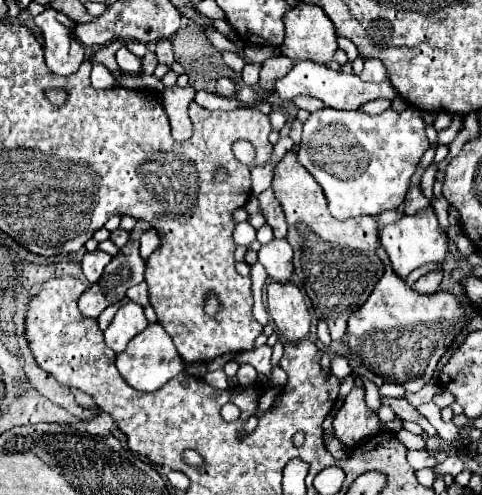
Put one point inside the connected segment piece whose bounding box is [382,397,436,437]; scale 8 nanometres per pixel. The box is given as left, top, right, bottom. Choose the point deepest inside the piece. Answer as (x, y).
(401, 407)

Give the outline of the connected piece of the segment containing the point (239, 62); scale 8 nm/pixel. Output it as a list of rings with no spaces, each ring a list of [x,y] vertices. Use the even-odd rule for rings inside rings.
[[[225,51],[222,53],[222,57],[225,63],[230,67],[236,75],[240,75],[245,66],[245,61],[241,59],[236,53],[231,51]]]

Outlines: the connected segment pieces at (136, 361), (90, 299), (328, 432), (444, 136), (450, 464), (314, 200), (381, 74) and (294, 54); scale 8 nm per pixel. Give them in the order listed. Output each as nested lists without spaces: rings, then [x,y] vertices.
[[[158,323],[148,325],[140,335],[136,335],[128,343],[126,351],[116,357],[116,367],[128,385],[146,393],[160,389],[166,381],[170,381],[172,377],[186,369],[186,365],[180,361],[180,355],[176,353],[176,347],[172,345],[172,339],[164,329],[160,329]]]
[[[128,241],[106,265],[100,281],[90,285],[78,299],[80,313],[96,319],[108,305],[126,297],[126,291],[144,281],[144,261],[138,253],[138,241]]]
[[[340,398],[337,399],[334,405],[334,409],[333,409],[334,411],[330,412],[326,416],[322,424],[322,427],[324,429],[323,438],[324,438],[325,447],[330,452],[330,454],[336,459],[344,459],[348,455],[347,450],[345,450],[346,447],[344,446],[344,444],[338,441],[338,439],[336,439],[334,435],[332,435],[333,433],[332,421],[335,413],[337,412],[336,410],[339,410],[342,405],[343,405],[343,400]]]
[[[452,117],[452,123],[450,123],[450,127],[446,127],[446,129],[442,129],[442,131],[438,131],[438,141],[432,145],[434,149],[438,147],[438,145],[450,145],[452,141],[454,141],[454,137],[456,137],[456,133],[460,131],[460,127],[462,127],[462,121],[464,121],[464,117]]]
[[[450,455],[448,459],[444,459],[442,463],[438,463],[438,465],[434,467],[434,471],[436,471],[436,479],[444,479],[446,475],[456,477],[462,469],[464,469],[464,463],[462,463],[462,459],[460,459],[458,455]]]
[[[288,151],[274,169],[272,189],[280,201],[294,249],[294,273],[312,301],[318,319],[324,319],[332,341],[346,335],[348,317],[368,299],[376,281],[382,277],[382,261],[376,255],[378,223],[374,217],[358,217],[352,221],[338,221],[328,213],[328,201],[320,185],[300,165],[294,151]]]
[[[366,59],[366,61],[364,61],[364,71],[362,71],[362,75],[360,75],[364,81],[380,83],[380,81],[388,79],[386,75],[388,75],[388,73],[386,73],[382,61],[376,61],[376,59]]]
[[[300,3],[294,9],[290,9],[284,15],[284,25],[286,25],[286,39],[280,45],[280,53],[290,57],[292,61],[314,61],[320,65],[328,65],[334,59],[334,53],[338,49],[336,43],[336,31],[332,21],[328,19],[328,15],[318,7],[318,5],[310,5],[310,3]]]

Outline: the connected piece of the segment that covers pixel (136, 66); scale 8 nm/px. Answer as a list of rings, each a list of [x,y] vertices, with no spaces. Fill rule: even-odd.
[[[126,47],[118,49],[118,53],[116,53],[116,61],[118,61],[120,69],[126,71],[126,73],[140,73],[140,71],[142,71],[142,63],[140,63],[140,59],[138,59],[136,55],[132,55]]]

